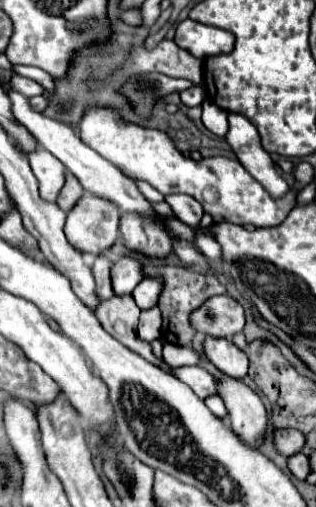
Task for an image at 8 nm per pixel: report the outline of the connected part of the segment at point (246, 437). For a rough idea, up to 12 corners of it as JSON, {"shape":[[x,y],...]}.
{"shape":[[203,337],[191,347],[199,365],[219,379],[231,429],[259,447],[267,411],[259,395],[241,379],[207,363]]}

